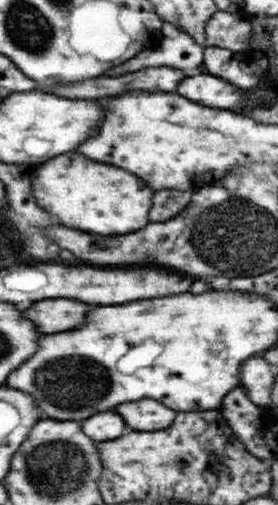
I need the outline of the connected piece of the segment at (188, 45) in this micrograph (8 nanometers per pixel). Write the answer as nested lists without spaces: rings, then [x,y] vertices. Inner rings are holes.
[[[163,23],[161,34],[159,46],[151,53],[141,50],[124,64],[108,68],[104,76],[118,76],[118,74],[156,66],[169,66],[176,70],[194,73],[201,67],[204,48],[198,46],[189,34],[183,33],[177,26],[170,23]]]

